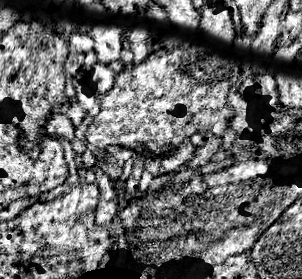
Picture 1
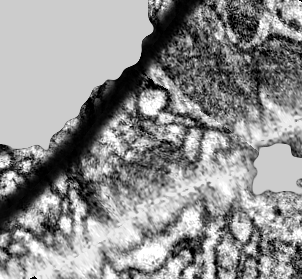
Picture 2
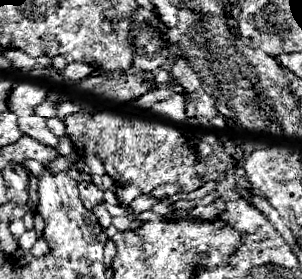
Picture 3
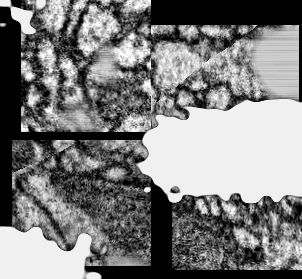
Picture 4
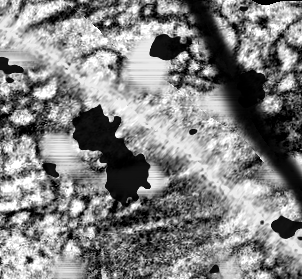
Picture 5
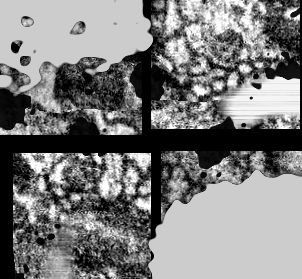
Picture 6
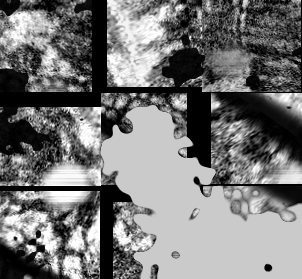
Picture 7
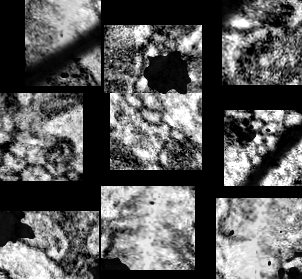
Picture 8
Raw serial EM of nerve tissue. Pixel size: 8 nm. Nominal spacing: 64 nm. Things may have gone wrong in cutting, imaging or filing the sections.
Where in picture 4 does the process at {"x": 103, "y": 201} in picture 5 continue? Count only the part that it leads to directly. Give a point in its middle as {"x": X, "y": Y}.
{"x": 229, "y": 208}

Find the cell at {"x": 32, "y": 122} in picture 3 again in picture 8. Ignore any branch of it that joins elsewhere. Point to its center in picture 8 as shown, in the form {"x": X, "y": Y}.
{"x": 182, "y": 206}

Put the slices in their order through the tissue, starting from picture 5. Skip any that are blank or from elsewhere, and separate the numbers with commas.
5, 4, 1, 3, 2, 6, 7, 8

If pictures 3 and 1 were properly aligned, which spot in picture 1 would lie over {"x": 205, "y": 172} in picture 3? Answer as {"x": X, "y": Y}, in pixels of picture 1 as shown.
{"x": 100, "y": 148}

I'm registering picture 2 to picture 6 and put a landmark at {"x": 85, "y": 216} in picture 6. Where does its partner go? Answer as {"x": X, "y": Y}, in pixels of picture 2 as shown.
{"x": 226, "y": 100}

